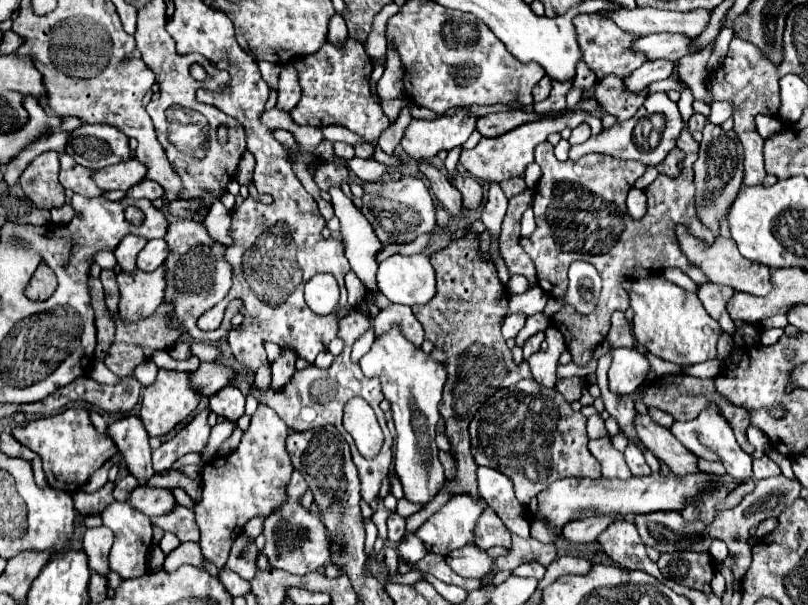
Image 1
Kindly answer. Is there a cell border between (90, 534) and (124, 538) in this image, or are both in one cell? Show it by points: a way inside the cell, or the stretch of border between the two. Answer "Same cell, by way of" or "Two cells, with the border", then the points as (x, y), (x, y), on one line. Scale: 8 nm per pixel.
Two cells, with the border (103, 524), (109, 527), (109, 529), (111, 529), (111, 531), (114, 533), (114, 543), (111, 547), (111, 552), (109, 553), (109, 572)

